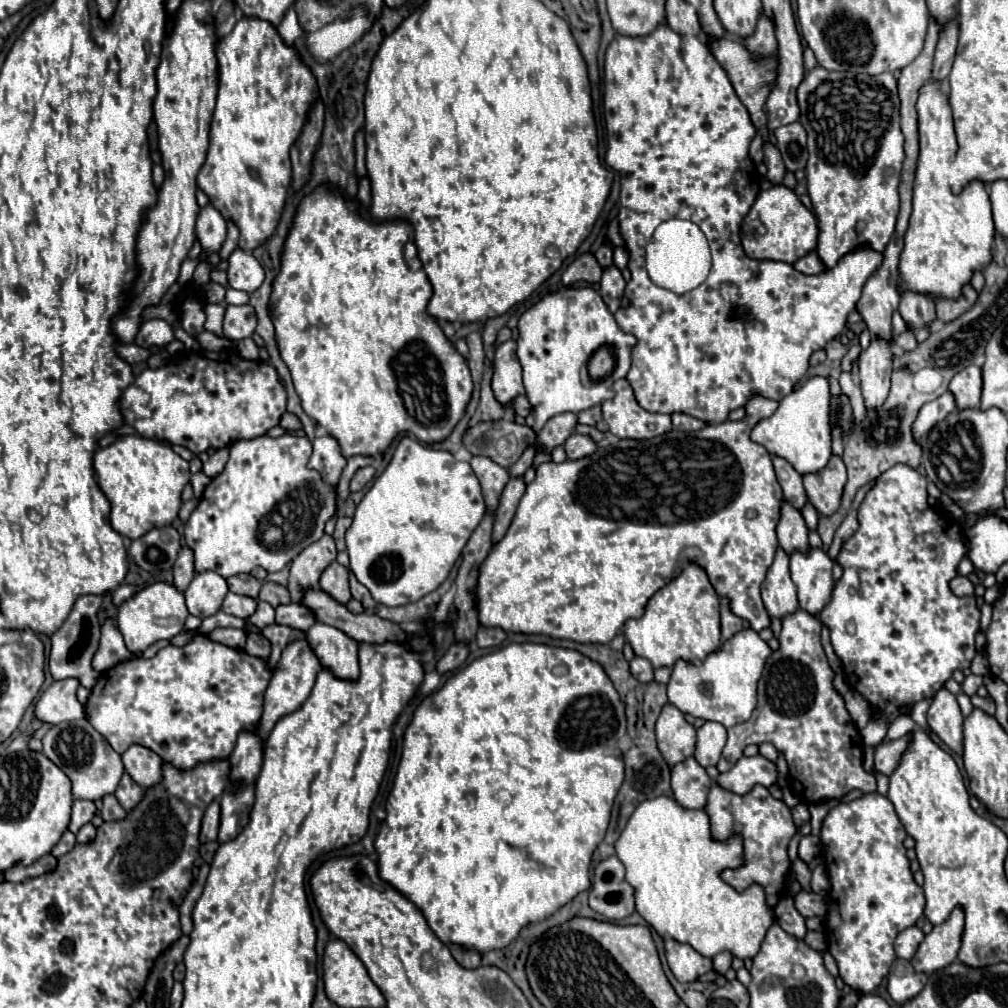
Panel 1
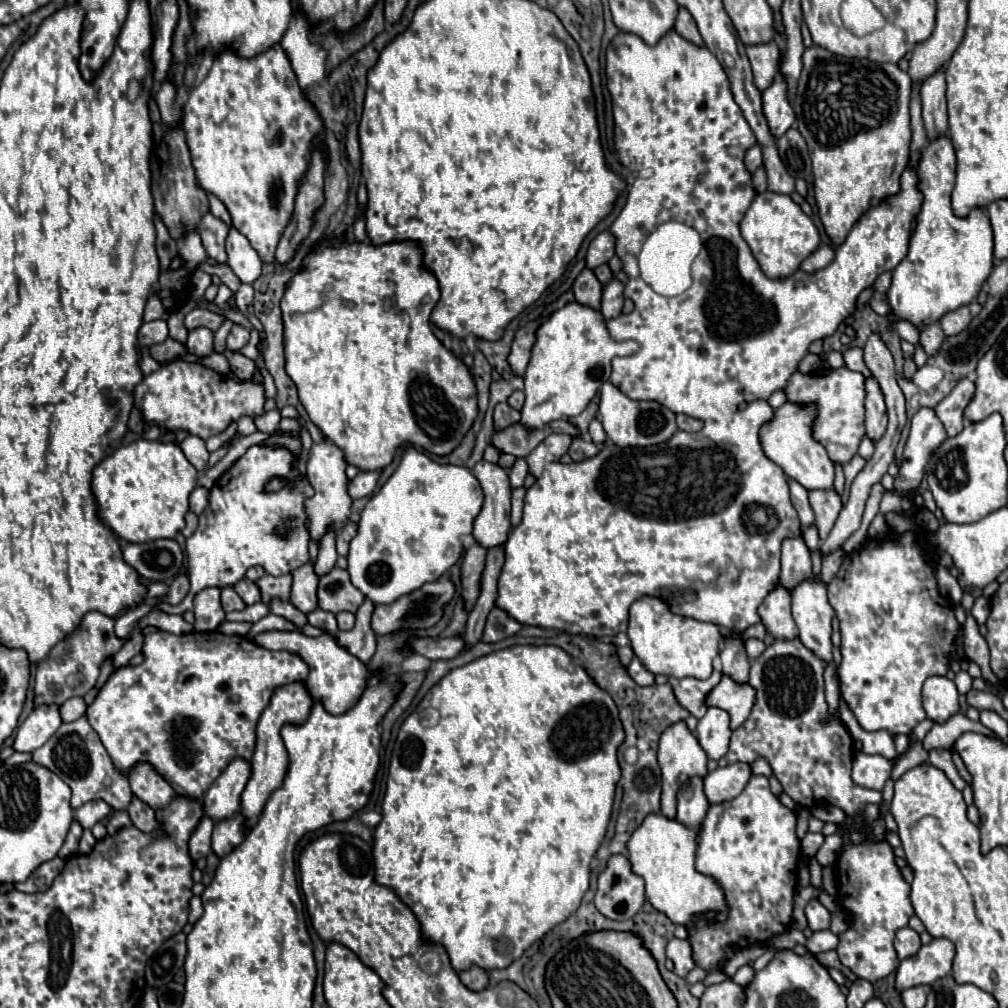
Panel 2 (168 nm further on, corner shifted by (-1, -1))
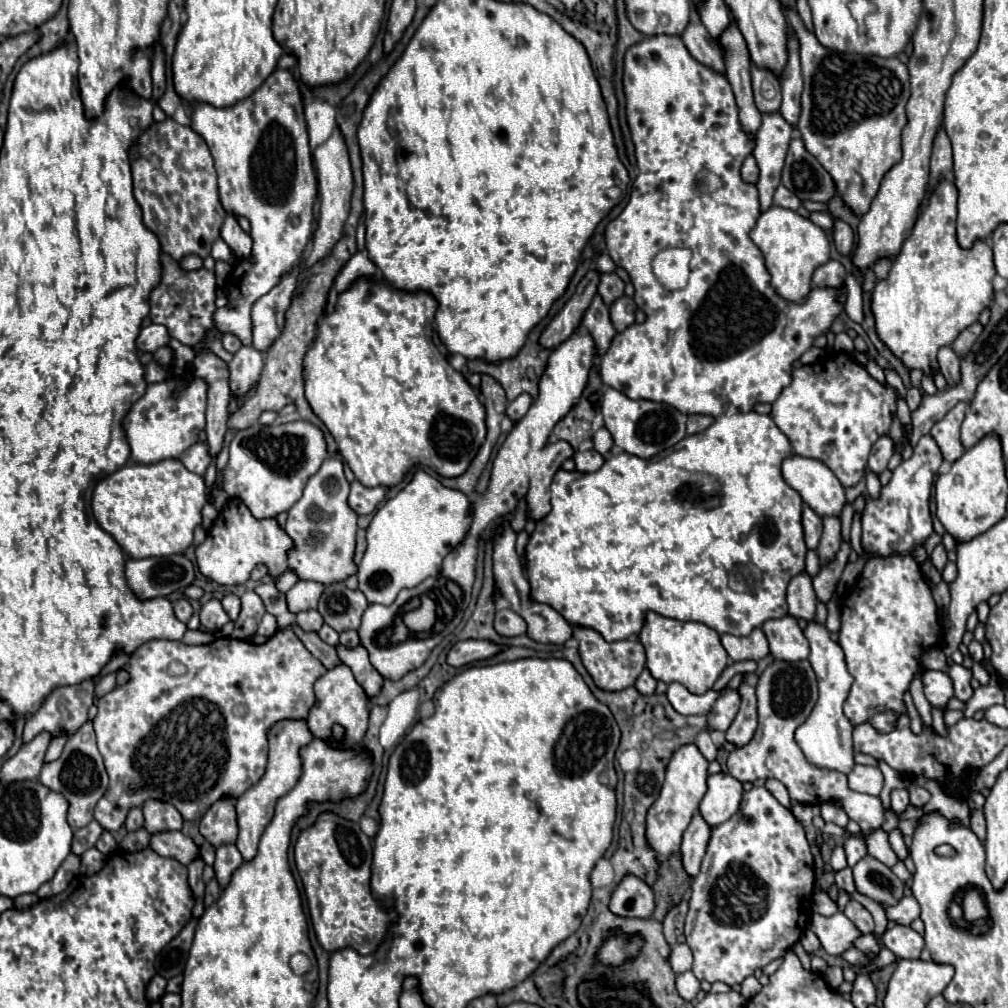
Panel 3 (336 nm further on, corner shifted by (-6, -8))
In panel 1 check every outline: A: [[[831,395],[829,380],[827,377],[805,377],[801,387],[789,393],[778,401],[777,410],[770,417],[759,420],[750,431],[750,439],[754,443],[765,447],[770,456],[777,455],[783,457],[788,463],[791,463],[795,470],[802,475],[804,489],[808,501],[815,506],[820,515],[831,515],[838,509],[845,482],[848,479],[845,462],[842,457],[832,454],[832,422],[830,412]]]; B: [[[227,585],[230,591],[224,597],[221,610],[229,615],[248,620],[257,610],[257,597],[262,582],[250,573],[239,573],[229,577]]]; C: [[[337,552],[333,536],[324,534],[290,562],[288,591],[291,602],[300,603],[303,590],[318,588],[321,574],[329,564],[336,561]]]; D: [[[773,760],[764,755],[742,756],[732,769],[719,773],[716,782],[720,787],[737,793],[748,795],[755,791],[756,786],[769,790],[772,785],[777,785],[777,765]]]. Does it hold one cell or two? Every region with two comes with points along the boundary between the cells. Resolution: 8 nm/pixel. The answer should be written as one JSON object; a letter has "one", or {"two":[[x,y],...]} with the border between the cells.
{"A":{"two":[[832,454],[828,458],[826,465],[820,470],[807,472],[802,476]]},"B":{"two":[[230,591],[246,594],[256,600]]},"C":"one","D":"one"}

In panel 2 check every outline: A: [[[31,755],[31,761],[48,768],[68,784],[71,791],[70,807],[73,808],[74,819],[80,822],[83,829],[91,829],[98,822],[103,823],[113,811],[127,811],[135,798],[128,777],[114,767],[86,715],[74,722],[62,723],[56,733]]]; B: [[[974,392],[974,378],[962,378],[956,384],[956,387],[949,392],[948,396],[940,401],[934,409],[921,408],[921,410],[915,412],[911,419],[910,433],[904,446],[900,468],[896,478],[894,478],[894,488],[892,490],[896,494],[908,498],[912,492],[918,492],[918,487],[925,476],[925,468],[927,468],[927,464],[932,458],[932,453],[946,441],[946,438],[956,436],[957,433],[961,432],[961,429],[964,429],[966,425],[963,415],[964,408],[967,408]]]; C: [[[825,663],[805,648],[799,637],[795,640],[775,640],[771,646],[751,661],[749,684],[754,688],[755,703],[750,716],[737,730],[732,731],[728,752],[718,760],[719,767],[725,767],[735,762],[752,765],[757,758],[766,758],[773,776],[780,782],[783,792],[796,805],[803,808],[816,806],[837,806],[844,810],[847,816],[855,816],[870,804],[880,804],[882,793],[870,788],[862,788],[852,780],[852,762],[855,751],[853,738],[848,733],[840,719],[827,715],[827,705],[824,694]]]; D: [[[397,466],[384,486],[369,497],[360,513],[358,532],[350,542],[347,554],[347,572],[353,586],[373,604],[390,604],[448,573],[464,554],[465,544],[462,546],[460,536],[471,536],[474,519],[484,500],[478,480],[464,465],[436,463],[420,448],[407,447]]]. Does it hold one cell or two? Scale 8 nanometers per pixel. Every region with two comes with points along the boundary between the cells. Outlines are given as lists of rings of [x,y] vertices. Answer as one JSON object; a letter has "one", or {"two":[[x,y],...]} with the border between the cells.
{"A":{"two":[[113,810],[103,799],[92,799],[86,801],[74,811]]},"B":{"two":[[934,409],[935,415],[949,436]]},"C":"one","D":"one"}

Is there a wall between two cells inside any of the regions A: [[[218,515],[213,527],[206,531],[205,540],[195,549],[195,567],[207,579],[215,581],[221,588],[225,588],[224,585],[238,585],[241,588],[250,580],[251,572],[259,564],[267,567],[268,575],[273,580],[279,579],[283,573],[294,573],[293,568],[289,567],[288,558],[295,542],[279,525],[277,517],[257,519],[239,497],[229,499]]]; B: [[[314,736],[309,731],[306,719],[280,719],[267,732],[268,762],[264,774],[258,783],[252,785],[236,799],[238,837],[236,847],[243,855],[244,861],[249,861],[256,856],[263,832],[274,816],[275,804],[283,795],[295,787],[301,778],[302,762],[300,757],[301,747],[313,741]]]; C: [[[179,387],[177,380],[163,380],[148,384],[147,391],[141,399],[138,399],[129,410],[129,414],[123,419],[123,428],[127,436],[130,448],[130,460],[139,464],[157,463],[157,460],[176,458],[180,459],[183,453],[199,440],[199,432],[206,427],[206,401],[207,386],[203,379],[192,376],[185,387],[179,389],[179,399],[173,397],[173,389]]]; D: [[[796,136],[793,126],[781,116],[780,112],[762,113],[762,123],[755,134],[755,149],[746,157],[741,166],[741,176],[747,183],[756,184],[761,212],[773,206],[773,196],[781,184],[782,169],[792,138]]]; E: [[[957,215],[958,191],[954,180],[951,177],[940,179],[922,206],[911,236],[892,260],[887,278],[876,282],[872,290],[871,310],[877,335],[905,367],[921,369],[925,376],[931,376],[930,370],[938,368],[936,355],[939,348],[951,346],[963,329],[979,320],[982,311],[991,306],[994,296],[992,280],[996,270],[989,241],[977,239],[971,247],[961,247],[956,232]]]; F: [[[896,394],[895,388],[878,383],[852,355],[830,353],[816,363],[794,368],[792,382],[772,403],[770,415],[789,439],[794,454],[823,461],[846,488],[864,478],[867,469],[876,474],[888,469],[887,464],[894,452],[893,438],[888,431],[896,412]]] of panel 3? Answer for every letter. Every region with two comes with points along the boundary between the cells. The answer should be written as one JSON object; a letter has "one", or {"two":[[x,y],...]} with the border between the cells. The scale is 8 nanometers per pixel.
{"A":"one","B":"one","C":"one","D":{"two":[[752,154],[759,170],[756,183]]},"E":"one","F":{"two":[[887,434],[882,434],[871,445],[866,462],[867,468]]}}

